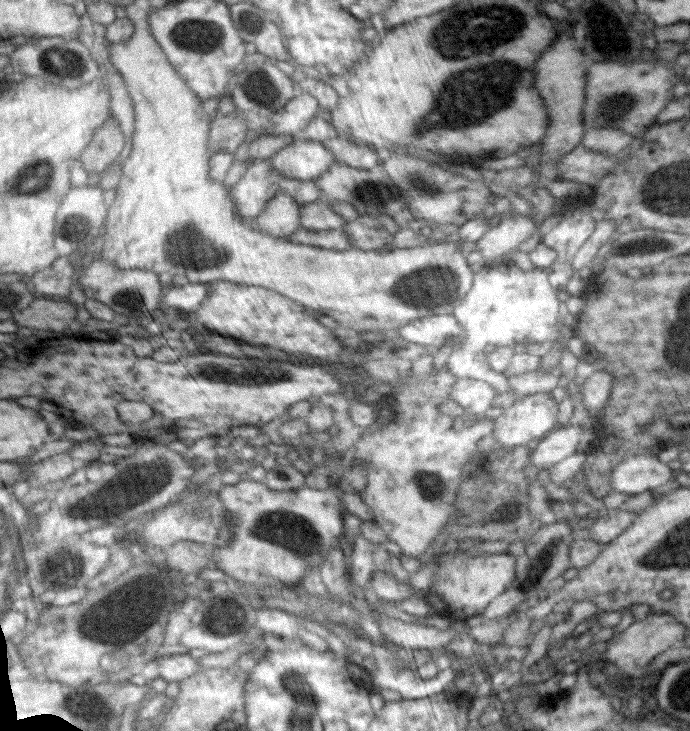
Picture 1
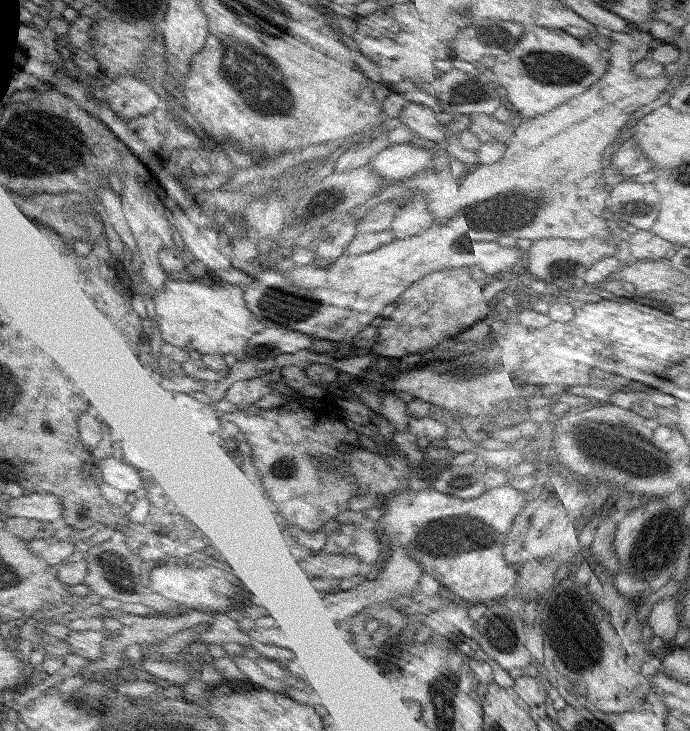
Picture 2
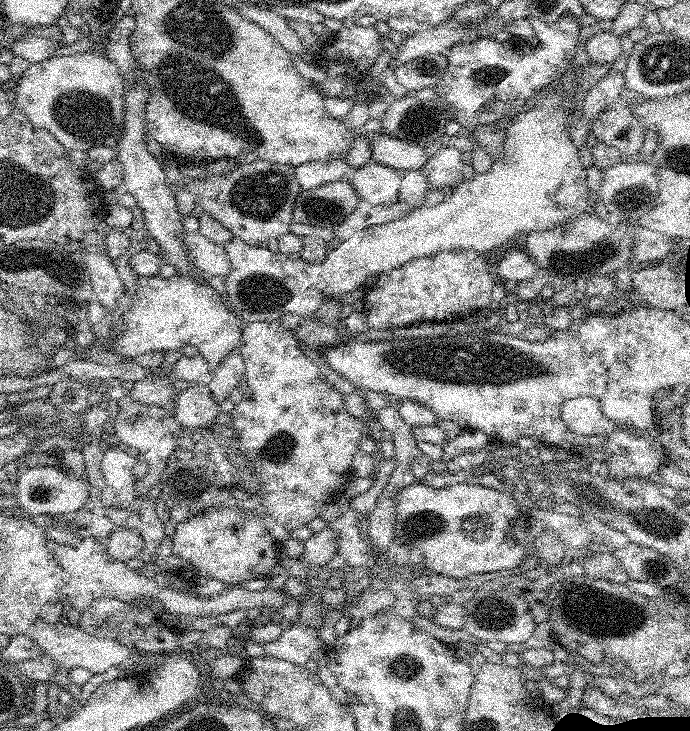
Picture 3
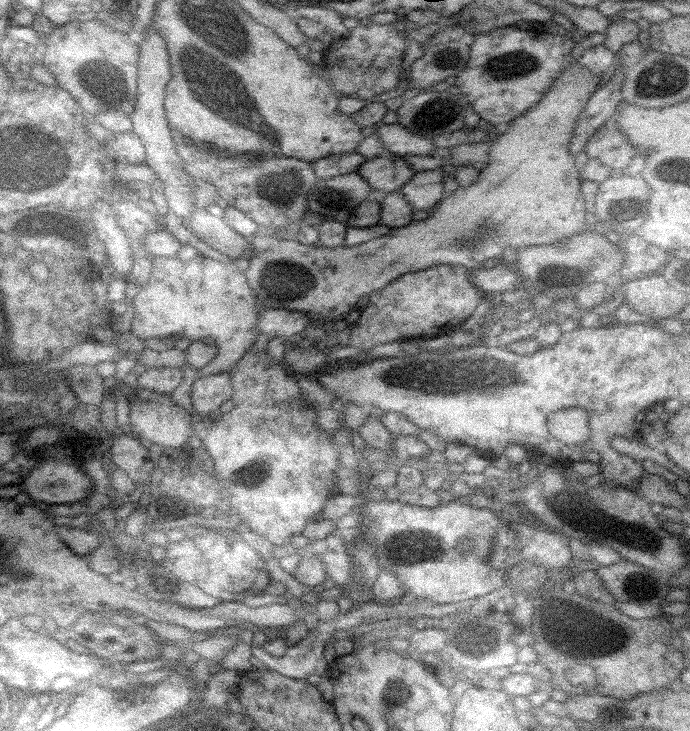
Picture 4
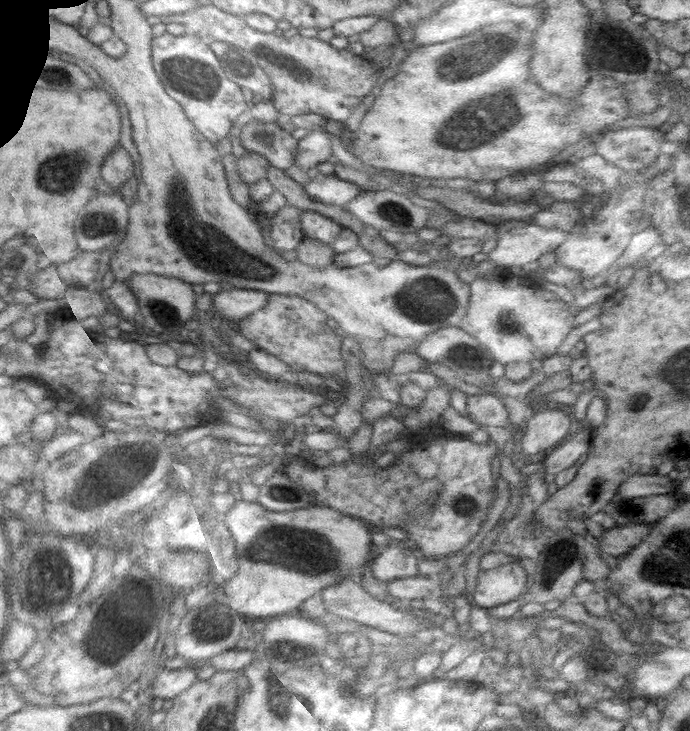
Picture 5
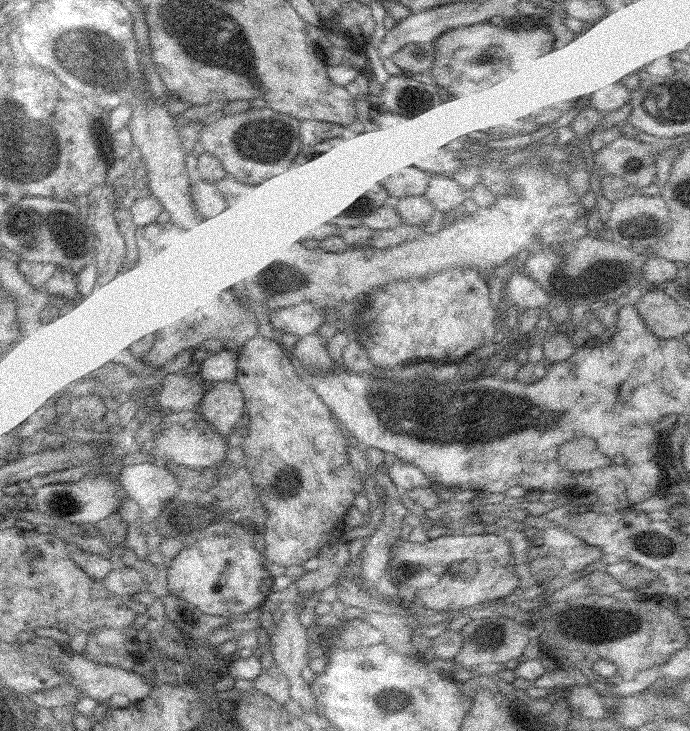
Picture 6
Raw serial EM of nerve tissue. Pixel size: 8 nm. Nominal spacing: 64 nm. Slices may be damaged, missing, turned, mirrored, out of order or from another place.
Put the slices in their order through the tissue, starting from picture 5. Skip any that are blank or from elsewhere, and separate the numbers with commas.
5, 2, 1, 4, 3, 6

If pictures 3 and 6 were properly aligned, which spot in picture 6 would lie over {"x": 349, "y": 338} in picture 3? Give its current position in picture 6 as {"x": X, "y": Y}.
{"x": 346, "y": 374}

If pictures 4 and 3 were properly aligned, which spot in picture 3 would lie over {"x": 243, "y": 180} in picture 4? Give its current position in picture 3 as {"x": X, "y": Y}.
{"x": 222, "y": 189}

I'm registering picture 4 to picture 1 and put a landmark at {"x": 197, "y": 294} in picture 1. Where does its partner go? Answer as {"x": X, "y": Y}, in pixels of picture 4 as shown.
{"x": 469, "y": 278}

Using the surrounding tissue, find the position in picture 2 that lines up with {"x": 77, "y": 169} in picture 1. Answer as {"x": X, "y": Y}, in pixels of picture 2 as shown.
{"x": 655, "y": 171}

